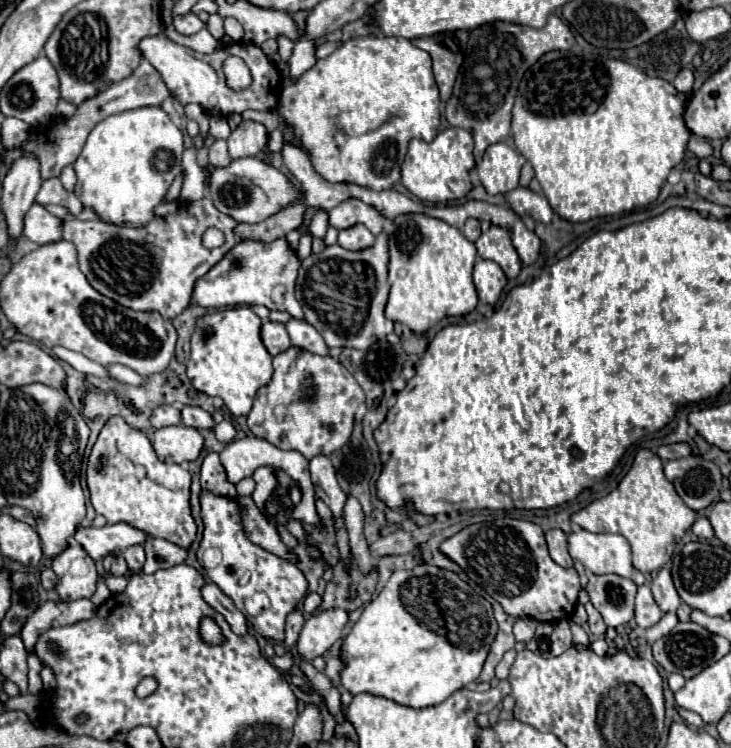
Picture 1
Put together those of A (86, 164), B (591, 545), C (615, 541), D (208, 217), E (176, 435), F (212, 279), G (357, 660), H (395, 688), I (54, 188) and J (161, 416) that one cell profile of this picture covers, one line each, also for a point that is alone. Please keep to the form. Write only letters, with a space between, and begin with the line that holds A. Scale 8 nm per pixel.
A
B C
D
E
F
G H
I
J

